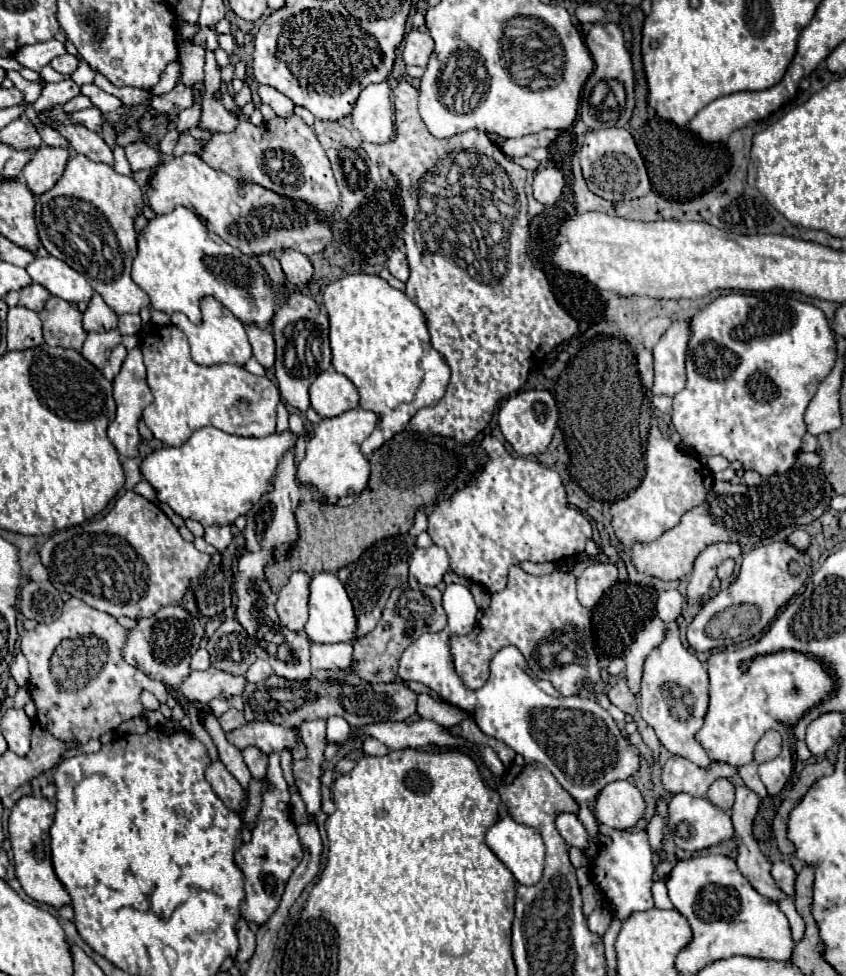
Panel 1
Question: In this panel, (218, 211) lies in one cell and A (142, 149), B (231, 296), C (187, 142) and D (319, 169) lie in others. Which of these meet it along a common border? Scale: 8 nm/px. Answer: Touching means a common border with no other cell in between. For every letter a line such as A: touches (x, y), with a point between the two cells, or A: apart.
A: touches (159, 164)
B: touches (210, 228)
C: touches (185, 153)
D: touches (265, 188)

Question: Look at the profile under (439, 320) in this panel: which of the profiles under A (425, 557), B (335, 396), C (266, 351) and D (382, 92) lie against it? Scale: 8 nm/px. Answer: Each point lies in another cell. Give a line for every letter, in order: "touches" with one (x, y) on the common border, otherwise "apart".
A: apart
B: apart
C: apart
D: touches (393, 122)

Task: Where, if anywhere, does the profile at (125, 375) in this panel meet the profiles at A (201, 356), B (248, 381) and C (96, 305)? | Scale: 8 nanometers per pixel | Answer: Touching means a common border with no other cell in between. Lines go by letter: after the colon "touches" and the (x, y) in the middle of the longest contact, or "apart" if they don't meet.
A: apart
B: touches (146, 381)
C: apart

